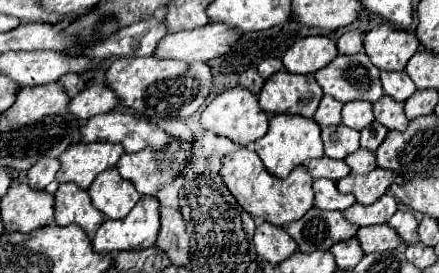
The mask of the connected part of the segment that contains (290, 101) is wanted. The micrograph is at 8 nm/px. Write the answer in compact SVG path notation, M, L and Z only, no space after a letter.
M279 71L265 81L259 93L259 105L265 113L273 115L297 113L303 117L313 117L321 97L323 89L319 87L313 75L295 75Z

